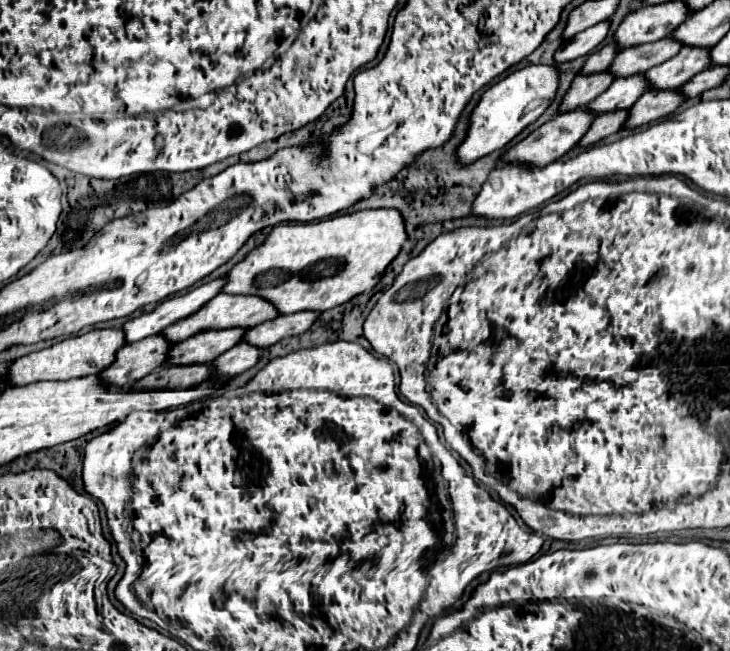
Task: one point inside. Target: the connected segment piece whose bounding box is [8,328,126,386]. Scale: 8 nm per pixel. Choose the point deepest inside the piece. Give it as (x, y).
(90, 353)

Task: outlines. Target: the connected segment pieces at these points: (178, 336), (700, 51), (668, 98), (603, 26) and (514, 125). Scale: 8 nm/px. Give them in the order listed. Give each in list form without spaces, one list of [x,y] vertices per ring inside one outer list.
[[[220,294],[214,300],[210,300],[204,308],[200,308],[196,314],[188,316],[188,320],[180,320],[172,326],[168,326],[164,330],[164,336],[168,336],[168,340],[180,342],[186,340],[188,336],[194,336],[196,332],[204,332],[204,330],[214,330],[214,328],[234,328],[234,326],[242,326],[242,328],[252,328],[264,320],[272,320],[280,316],[280,312],[276,312],[274,304],[268,304],[268,300],[260,300],[260,296],[232,296],[232,294]]]
[[[682,48],[674,58],[656,68],[650,68],[646,72],[646,78],[652,88],[658,90],[680,88],[688,80],[692,80],[692,76],[712,66],[712,60],[708,60],[708,52],[710,48]]]
[[[676,90],[676,92],[644,92],[640,100],[630,108],[630,118],[626,126],[642,126],[652,120],[658,120],[666,114],[672,114],[682,102],[688,98]]]
[[[602,20],[600,24],[594,24],[594,26],[586,28],[584,32],[578,32],[572,40],[564,42],[562,48],[558,48],[558,52],[554,54],[554,60],[558,64],[562,64],[562,62],[570,62],[570,60],[576,60],[584,54],[594,52],[594,48],[600,42],[604,42],[608,32],[610,32],[610,20]]]
[[[532,64],[488,88],[480,104],[472,112],[472,126],[468,130],[464,144],[458,148],[458,160],[462,164],[470,164],[494,150],[504,148],[514,136],[518,136],[528,124],[536,122],[546,112],[546,108],[556,98],[558,84],[560,72],[556,66]]]

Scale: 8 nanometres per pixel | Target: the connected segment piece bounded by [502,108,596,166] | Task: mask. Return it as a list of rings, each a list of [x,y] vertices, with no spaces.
[[[588,108],[560,112],[556,118],[552,118],[546,124],[542,124],[528,138],[524,138],[520,144],[516,144],[512,150],[508,150],[502,160],[504,162],[532,162],[536,166],[544,166],[544,164],[548,164],[552,160],[558,160],[562,154],[566,154],[570,148],[574,148],[582,140],[582,136],[592,126],[594,118],[596,118],[596,114],[592,110],[588,110]]]

